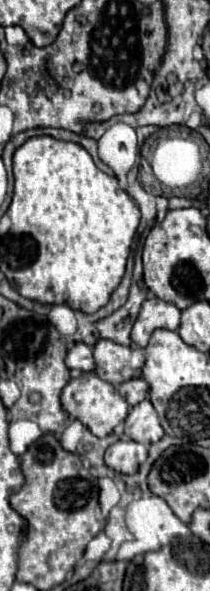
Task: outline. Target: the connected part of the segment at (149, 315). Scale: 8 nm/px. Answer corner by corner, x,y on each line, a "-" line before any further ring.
147,299
133,325
131,341
137,343
139,347
145,347
155,329
177,331
179,317
181,317
181,311
173,303
165,303
161,299

